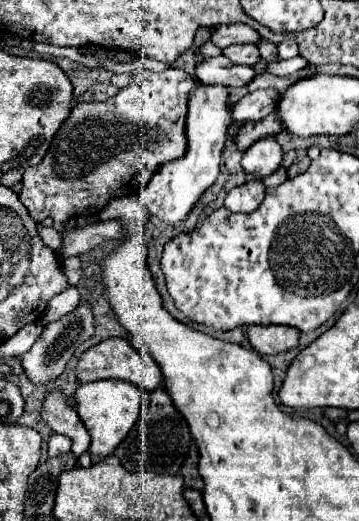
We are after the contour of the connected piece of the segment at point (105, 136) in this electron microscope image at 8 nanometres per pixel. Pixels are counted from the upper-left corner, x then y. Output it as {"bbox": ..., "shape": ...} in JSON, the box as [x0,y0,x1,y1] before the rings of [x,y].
{"bbox":[19,68,201,224],"shape":[[[167,68],[161,74],[147,70],[139,70],[133,74],[133,82],[127,88],[121,88],[121,92],[117,92],[113,98],[107,98],[103,102],[77,102],[69,118],[53,136],[51,148],[47,150],[45,158],[35,168],[27,168],[19,200],[25,204],[29,216],[35,222],[51,216],[55,222],[65,224],[71,218],[95,216],[107,206],[107,202],[131,194],[133,188],[133,194],[139,194],[163,164],[185,156],[187,94],[201,82],[193,80],[179,68]]]}

